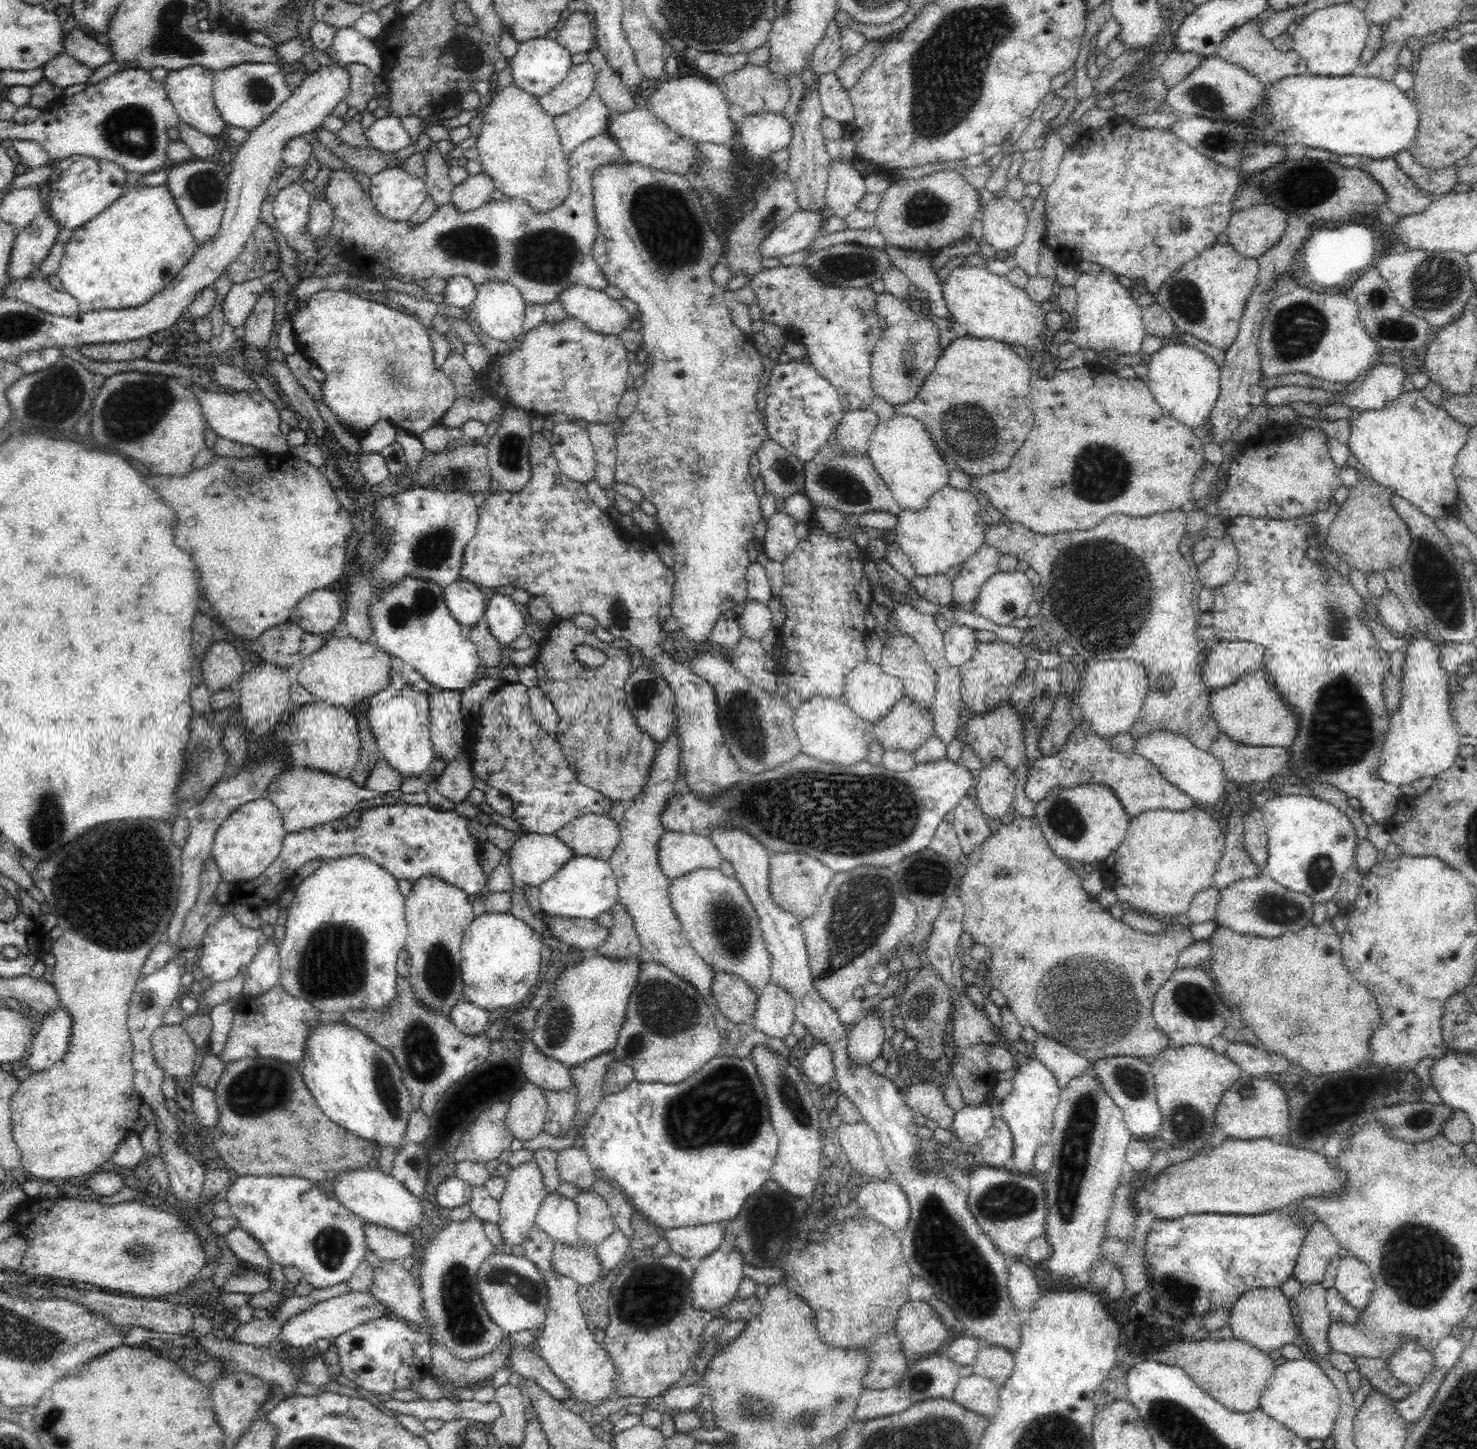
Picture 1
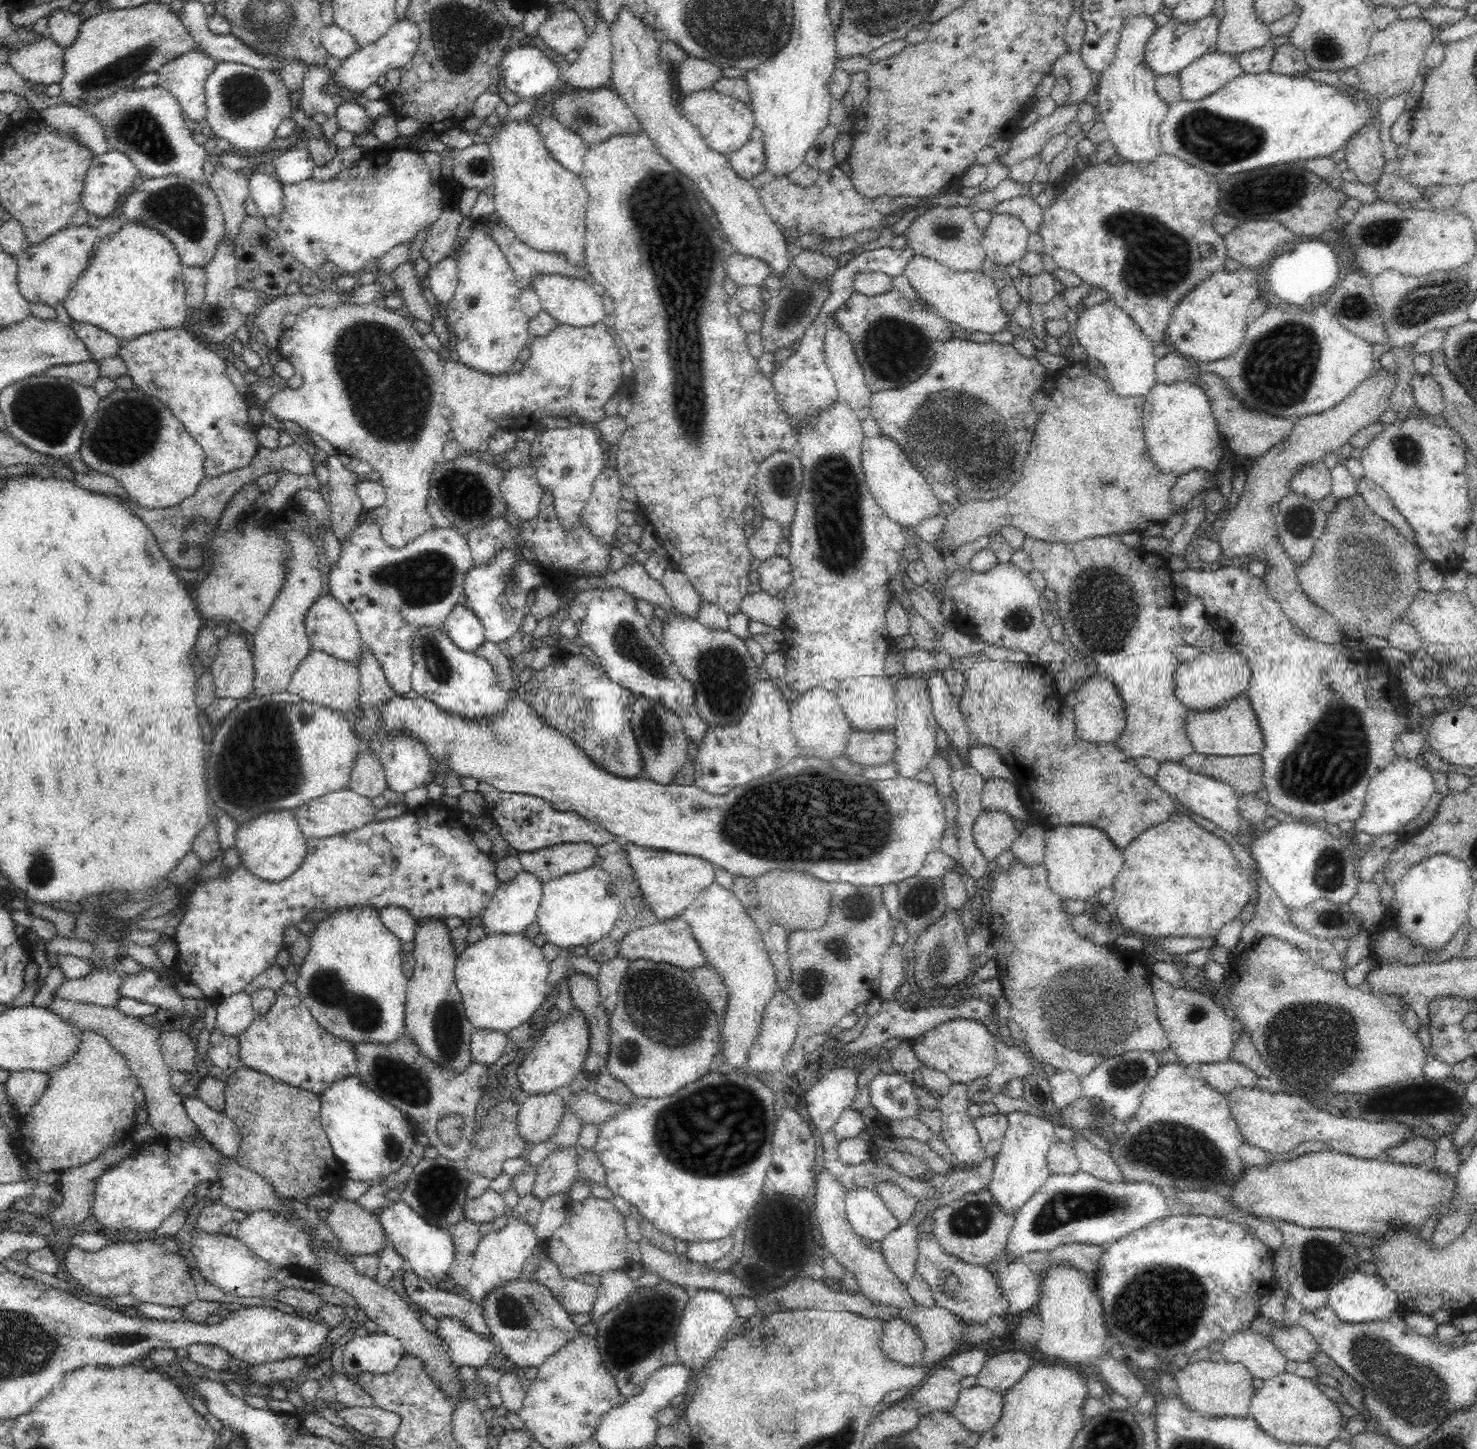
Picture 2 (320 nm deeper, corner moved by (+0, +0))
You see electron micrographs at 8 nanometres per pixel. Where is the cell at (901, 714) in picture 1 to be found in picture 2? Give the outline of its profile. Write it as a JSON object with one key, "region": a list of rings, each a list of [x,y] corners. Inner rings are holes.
{"region":[[[852,730],[847,736],[844,756],[862,768],[878,766],[894,759],[894,732]]]}

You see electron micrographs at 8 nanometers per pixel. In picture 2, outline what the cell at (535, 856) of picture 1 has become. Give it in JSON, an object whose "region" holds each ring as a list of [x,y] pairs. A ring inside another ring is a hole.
{"region":[[[526,871],[516,875],[514,880],[502,883],[496,889],[496,896],[482,912],[481,926],[486,935],[520,934],[535,921],[542,899],[542,883]]]}

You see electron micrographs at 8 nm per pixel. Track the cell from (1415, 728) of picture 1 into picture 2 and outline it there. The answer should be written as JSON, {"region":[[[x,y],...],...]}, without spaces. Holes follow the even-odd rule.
{"region":[[[1396,757],[1392,764],[1377,772],[1370,780],[1364,810],[1360,812],[1360,818],[1354,822],[1352,832],[1364,832],[1372,839],[1382,835],[1400,834],[1403,826],[1420,816],[1435,789],[1432,772],[1429,772],[1424,764]]]}

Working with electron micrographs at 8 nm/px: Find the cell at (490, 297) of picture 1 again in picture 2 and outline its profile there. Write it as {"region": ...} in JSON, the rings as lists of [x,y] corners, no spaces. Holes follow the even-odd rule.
{"region":[[[482,222],[473,223],[471,237],[465,242],[459,251],[457,261],[458,284],[454,296],[450,302],[444,304],[446,320],[450,331],[458,337],[455,346],[458,360],[486,375],[508,375],[516,362],[520,352],[531,341],[528,332],[530,319],[523,313],[519,303],[521,288],[517,285],[516,275],[508,265],[508,258],[500,250],[496,241],[487,233]]]}

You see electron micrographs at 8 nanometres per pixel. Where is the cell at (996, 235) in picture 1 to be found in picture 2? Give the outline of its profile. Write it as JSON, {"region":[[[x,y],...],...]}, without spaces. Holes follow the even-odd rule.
{"region":[[[992,214],[990,224],[981,240],[987,259],[995,267],[1017,264],[1027,251],[1028,229],[1011,214]]]}

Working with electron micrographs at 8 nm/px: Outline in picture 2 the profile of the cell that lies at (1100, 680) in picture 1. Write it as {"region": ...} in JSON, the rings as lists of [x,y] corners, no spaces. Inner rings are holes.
{"region":[[[1092,670],[1092,674],[1086,674],[1086,681],[1077,694],[1074,712],[1074,732],[1076,738],[1082,742],[1090,742],[1101,745],[1102,743],[1115,743],[1116,738],[1122,734],[1126,724],[1126,713],[1122,706],[1122,699],[1118,690],[1110,679],[1099,675]]]}

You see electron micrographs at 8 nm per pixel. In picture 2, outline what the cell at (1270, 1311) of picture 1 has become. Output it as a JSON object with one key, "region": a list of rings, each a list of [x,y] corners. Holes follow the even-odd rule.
{"region":[[[1249,1328],[1225,1340],[1221,1353],[1226,1363],[1246,1367],[1250,1377],[1262,1383],[1286,1370],[1286,1357],[1274,1347],[1268,1336],[1262,1337]]]}

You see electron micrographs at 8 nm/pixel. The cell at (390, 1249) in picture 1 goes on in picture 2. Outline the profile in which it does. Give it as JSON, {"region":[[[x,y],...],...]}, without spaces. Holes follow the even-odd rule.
{"region":[[[340,1197],[327,1209],[328,1229],[344,1252],[359,1257],[383,1250],[387,1239],[382,1223],[357,1201]]]}

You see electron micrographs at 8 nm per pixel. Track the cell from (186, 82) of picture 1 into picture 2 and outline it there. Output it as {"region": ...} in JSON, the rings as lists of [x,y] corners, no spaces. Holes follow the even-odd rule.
{"region":[[[192,48],[192,50],[186,50],[184,54],[180,54],[180,56],[168,60],[168,62],[164,62],[157,70],[158,86],[168,89],[176,97],[182,112],[194,123],[204,122],[207,114],[205,82],[210,74],[212,74],[217,63],[217,61],[202,52],[202,50]]]}

